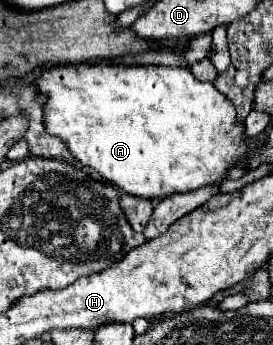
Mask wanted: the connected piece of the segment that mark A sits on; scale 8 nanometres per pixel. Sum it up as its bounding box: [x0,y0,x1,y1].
[35,64,247,198]

